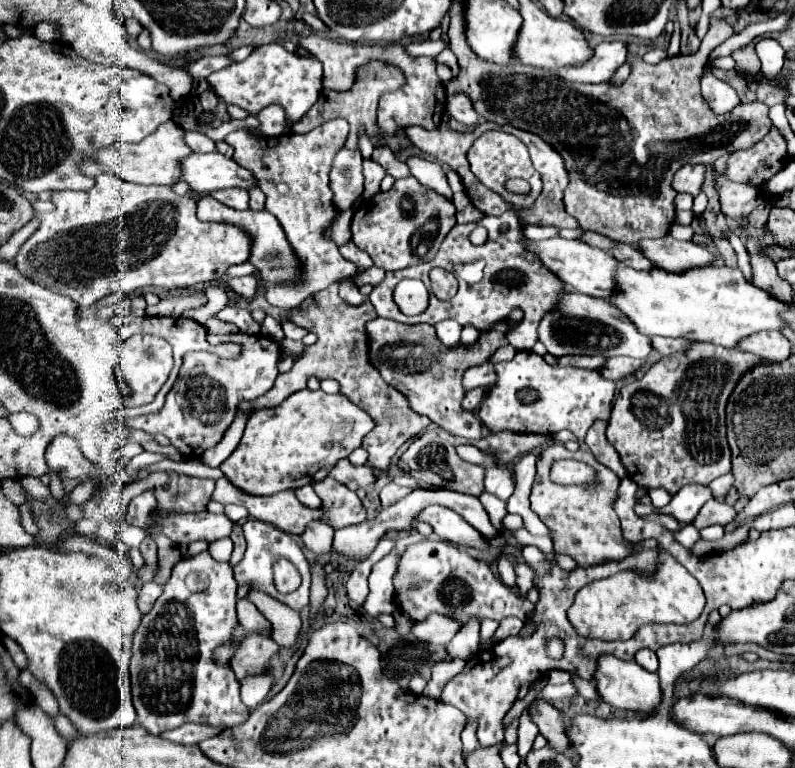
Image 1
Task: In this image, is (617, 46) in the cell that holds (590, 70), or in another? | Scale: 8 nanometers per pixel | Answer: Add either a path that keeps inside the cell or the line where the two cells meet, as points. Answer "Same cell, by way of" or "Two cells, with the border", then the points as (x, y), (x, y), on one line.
Same cell, by way of (591, 75)

